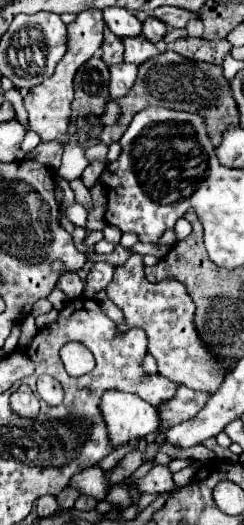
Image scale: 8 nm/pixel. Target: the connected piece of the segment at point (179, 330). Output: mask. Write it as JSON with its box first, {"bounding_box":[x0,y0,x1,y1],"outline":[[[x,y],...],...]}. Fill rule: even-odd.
{"bounding_box":[106,254,224,394],"outline":[[[132,254],[126,264],[116,266],[114,278],[108,284],[106,294],[124,312],[126,318],[124,328],[118,328],[118,332],[138,326],[148,334],[148,352],[156,358],[158,372],[164,378],[176,384],[184,384],[192,390],[206,390],[210,394],[220,388],[224,380],[222,366],[208,350],[204,350],[202,340],[196,336],[196,328],[192,324],[194,302],[182,282],[176,282],[174,278],[166,278],[164,282],[156,284],[148,282],[144,276],[142,256]]]}

